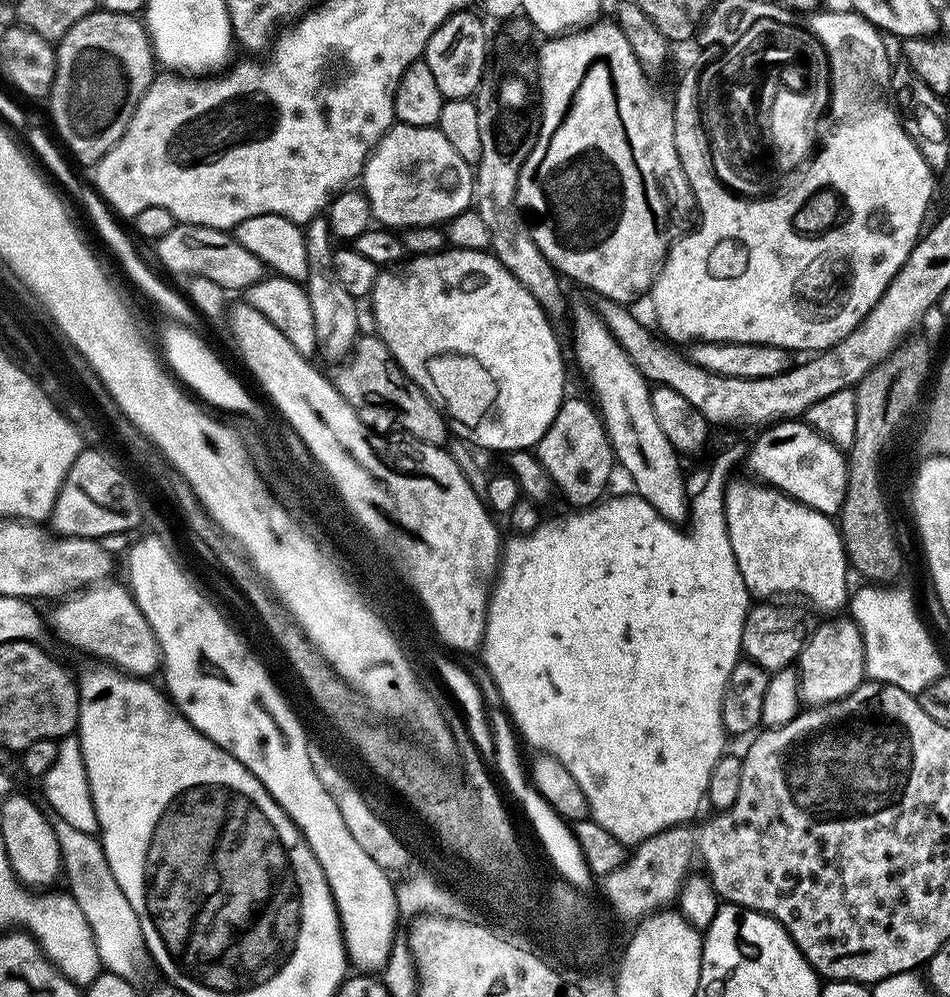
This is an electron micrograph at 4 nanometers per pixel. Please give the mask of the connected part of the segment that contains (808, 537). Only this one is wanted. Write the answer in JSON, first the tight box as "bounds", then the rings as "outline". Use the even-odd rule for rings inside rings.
{"bounds":[724,479,850,608],"outline":[[[733,479],[724,490],[726,522],[730,534],[730,546],[742,570],[749,593],[756,598],[772,598],[775,592],[801,592],[820,608],[840,608],[849,603],[848,572],[850,565],[844,553],[844,539],[840,537],[837,521],[823,512],[814,510],[793,496],[787,496],[779,488],[763,483],[751,484],[748,480]]]}

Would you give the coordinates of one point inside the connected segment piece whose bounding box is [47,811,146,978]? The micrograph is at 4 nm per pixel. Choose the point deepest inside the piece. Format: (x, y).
(119, 940)

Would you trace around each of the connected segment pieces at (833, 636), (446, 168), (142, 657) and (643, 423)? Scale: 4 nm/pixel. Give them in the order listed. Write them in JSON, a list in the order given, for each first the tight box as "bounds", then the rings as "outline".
[{"bounds":[798,618,865,706],"outline":[[[851,618],[828,620],[817,628],[813,627],[798,657],[798,675],[800,699],[808,706],[840,700],[852,693],[859,684],[865,683],[864,639],[856,621]]]},{"bounds":[362,123,474,230],"outline":[[[393,123],[364,163],[362,188],[372,204],[373,217],[392,230],[421,225],[440,226],[455,219],[474,200],[471,191],[456,192],[460,163],[460,156],[454,154],[454,146],[450,146],[435,127],[411,128],[409,124]]]},{"bounds":[56,583,162,677],"outline":[[[112,583],[89,587],[65,599],[61,603],[65,604],[56,612],[56,628],[66,643],[96,656],[92,658],[97,661],[107,662],[134,676],[151,677],[151,672],[159,673],[162,668],[160,643],[131,591],[123,583]]]},{"bounds":[576,339,690,526],"outline":[[[609,339],[607,343],[578,345],[576,360],[582,367],[592,368],[595,403],[604,421],[604,429],[608,431],[615,463],[619,467],[621,464],[628,471],[636,487],[633,488],[635,495],[650,502],[650,506],[654,506],[654,510],[658,510],[664,520],[677,526],[683,525],[690,516],[690,495],[684,485],[684,472],[680,469],[681,457],[666,434],[662,434],[658,418],[654,418],[649,381],[636,369],[618,341]]]}]

